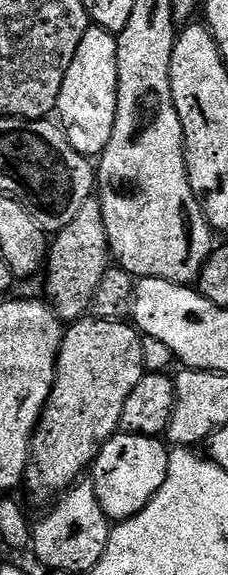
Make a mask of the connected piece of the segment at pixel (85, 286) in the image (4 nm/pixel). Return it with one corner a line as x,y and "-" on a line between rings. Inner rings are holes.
92,196
85,200
85,204
81,204
81,212
77,212
77,216
73,216
65,228
57,231
47,252
45,298
55,315
64,323
77,322
90,311
97,284
101,284
101,276
105,276
110,258
101,204
98,197

